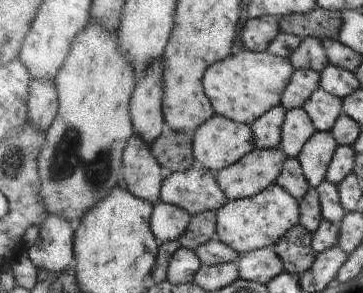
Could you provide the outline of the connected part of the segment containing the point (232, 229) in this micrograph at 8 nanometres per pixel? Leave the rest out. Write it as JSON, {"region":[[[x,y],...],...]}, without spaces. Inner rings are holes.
{"region":[[[276,183],[256,197],[231,200],[218,210],[217,229],[220,240],[239,251],[242,256],[264,248],[273,248],[297,225],[302,224],[300,202],[287,189]]]}

